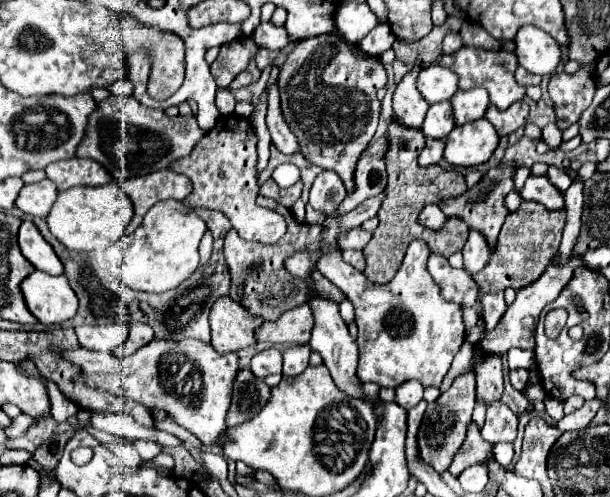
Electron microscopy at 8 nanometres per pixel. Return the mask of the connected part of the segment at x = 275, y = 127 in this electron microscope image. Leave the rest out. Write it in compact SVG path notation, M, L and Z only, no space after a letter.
M276 83L268 91L268 117L266 117L266 123L268 123L268 131L272 135L272 145L278 151L282 151L284 155L292 155L300 149L294 133L288 129L288 125L284 121L284 115L280 111L280 97L278 97L278 85Z

